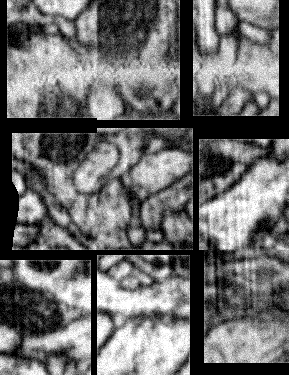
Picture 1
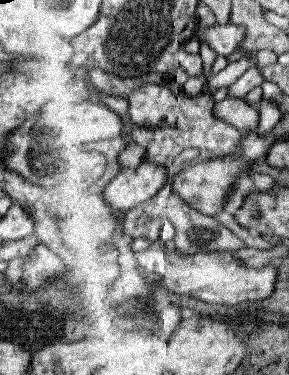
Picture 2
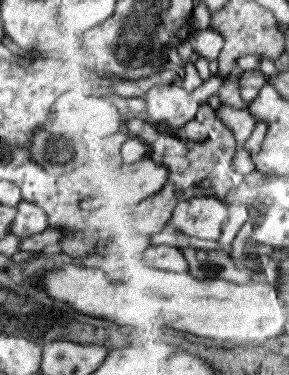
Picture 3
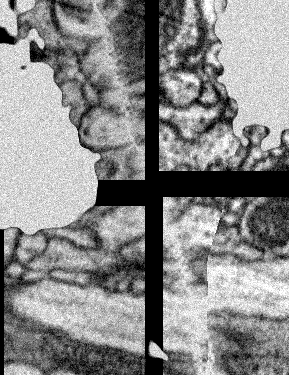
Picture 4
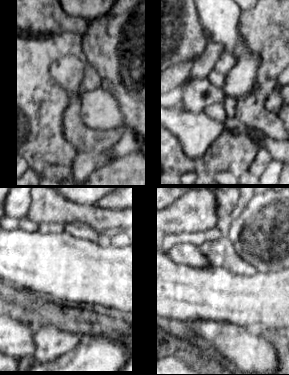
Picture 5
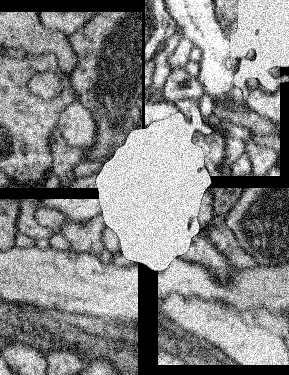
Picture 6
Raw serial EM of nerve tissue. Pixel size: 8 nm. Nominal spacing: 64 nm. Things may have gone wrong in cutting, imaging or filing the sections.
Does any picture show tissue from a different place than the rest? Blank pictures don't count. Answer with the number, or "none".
none

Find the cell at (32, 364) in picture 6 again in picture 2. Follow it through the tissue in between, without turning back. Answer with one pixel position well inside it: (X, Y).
(8, 360)

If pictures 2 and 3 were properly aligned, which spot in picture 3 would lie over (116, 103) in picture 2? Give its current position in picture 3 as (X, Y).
(127, 98)

